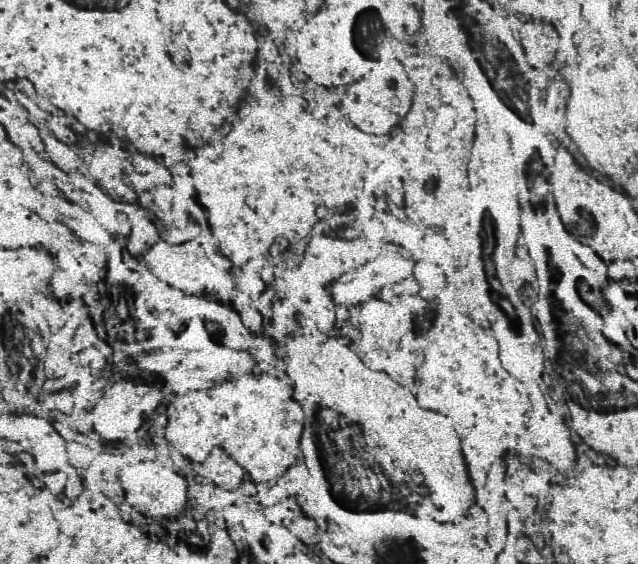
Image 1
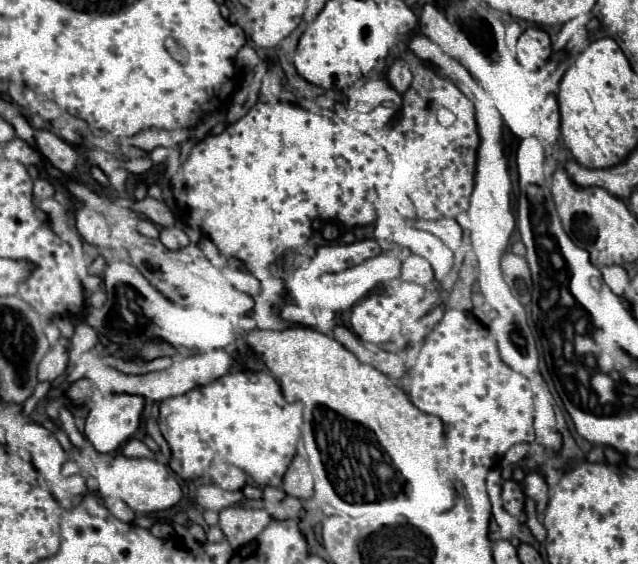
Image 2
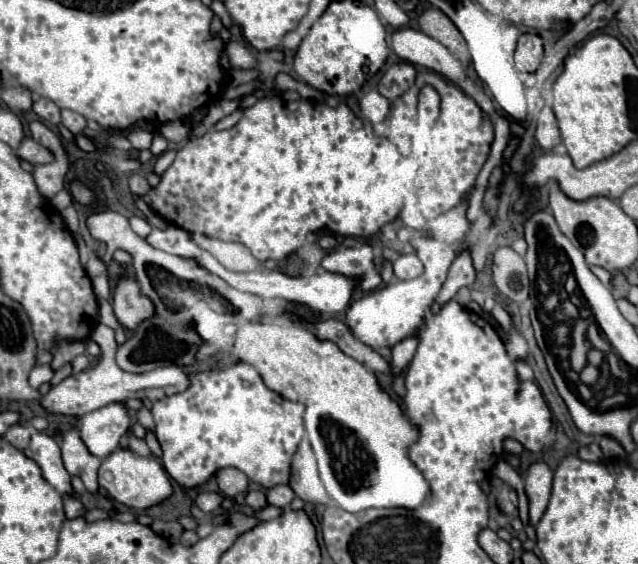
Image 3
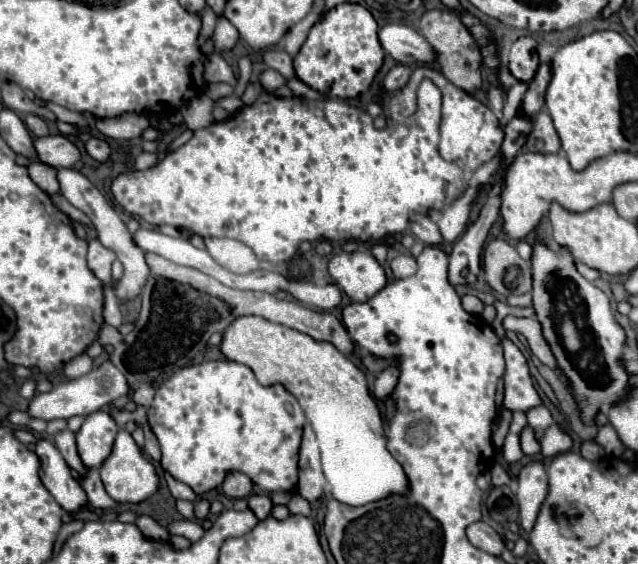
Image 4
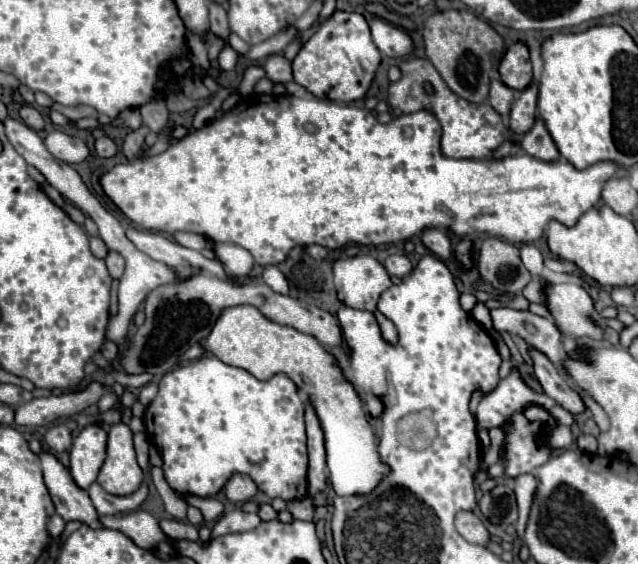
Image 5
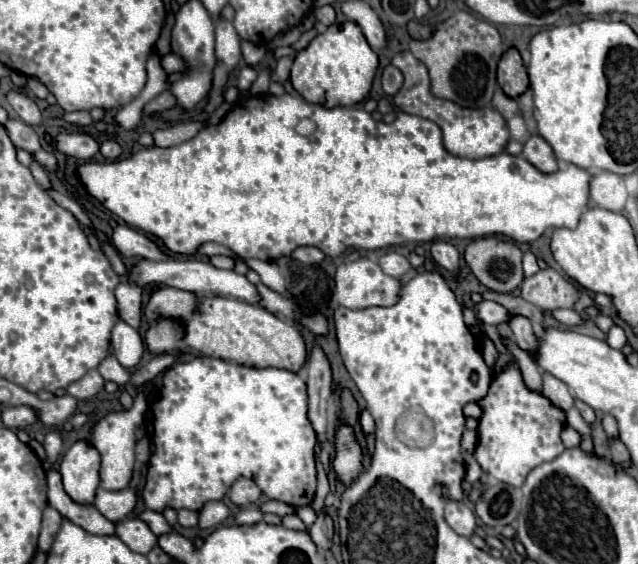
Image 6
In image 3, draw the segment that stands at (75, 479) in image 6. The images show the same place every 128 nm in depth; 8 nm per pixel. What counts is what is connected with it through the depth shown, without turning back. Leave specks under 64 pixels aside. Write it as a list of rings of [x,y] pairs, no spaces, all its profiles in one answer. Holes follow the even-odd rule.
[[[116,402],[86,414],[82,418],[80,438],[92,456],[106,458],[120,446],[120,438],[128,432],[128,428],[128,412],[120,402]]]

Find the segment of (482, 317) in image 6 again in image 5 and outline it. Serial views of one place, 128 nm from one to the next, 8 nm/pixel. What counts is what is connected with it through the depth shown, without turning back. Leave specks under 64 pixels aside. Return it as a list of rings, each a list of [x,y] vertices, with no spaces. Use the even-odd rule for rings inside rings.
[[[494,308],[490,310],[492,324],[498,332],[510,332],[524,338],[532,348],[544,352],[558,368],[560,374],[566,374],[564,362],[564,344],[558,324],[550,318],[540,318],[532,312],[520,312],[512,308]]]

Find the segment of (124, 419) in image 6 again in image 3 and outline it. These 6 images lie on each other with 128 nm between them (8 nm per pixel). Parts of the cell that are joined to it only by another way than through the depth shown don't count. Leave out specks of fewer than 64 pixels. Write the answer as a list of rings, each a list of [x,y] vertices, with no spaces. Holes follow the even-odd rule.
[[[116,448],[100,466],[98,472],[98,482],[100,486],[120,504],[142,510],[148,506],[154,506],[162,500],[166,500],[172,494],[172,486],[170,480],[166,476],[166,472],[162,470],[162,466],[158,464],[156,458],[142,458],[138,454],[134,454],[128,448]]]

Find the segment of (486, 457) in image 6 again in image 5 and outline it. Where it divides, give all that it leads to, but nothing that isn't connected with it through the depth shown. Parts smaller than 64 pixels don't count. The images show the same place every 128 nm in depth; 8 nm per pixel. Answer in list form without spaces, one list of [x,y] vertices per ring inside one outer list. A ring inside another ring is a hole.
[[[526,406],[524,410],[516,410],[506,422],[504,422],[504,442],[500,448],[500,460],[504,460],[506,470],[504,474],[508,478],[518,478],[522,474],[530,474],[532,470],[536,470],[540,464],[548,462],[552,458],[552,446],[548,442],[550,432],[556,428],[556,420],[554,416],[544,410],[542,406]]]

